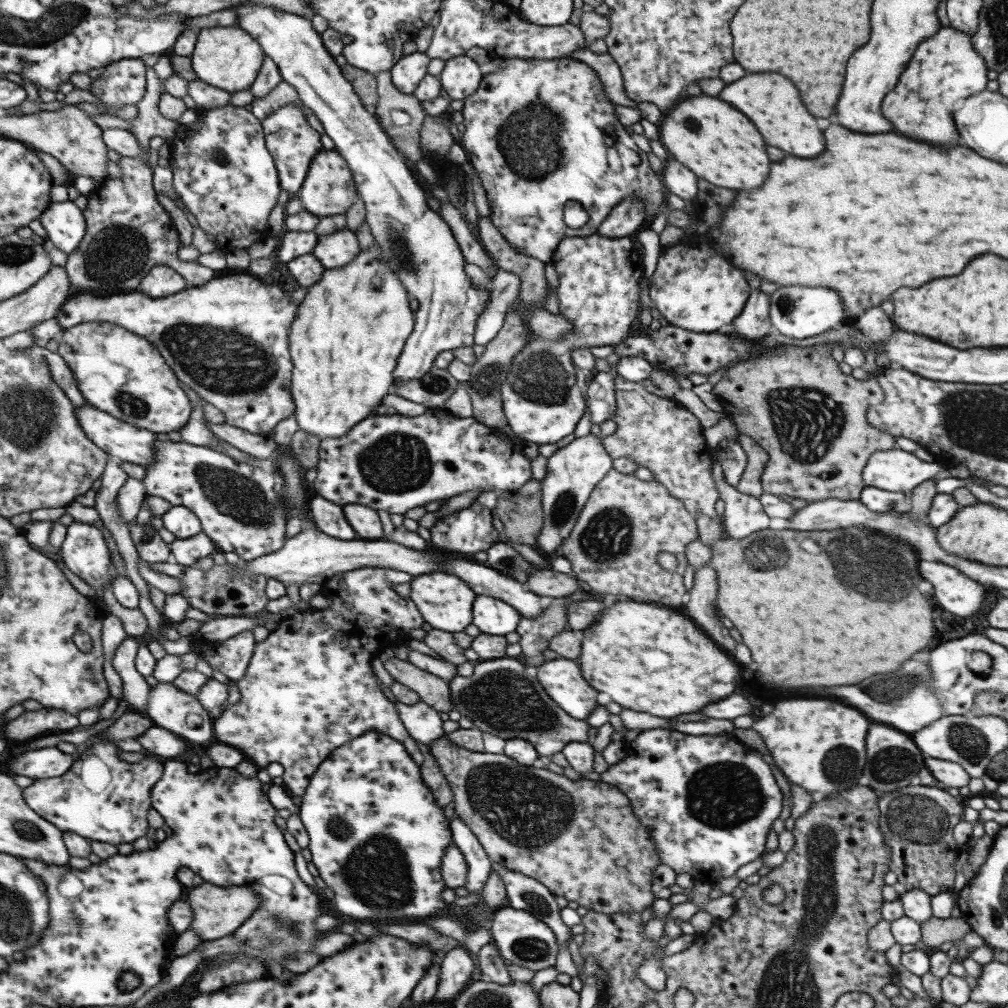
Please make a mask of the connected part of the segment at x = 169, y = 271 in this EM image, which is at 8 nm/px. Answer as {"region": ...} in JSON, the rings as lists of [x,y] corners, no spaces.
{"region":[[[155,265],[139,281],[135,290],[146,294],[149,298],[158,299],[175,294],[186,288],[186,282],[172,268]]]}

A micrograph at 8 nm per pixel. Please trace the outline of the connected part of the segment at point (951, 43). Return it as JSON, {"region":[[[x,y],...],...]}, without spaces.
{"region":[[[940,25],[937,33],[913,51],[897,84],[880,104],[881,116],[903,136],[937,146],[957,146],[959,138],[952,112],[961,99],[986,90],[987,70],[983,59],[973,50],[969,35]]]}

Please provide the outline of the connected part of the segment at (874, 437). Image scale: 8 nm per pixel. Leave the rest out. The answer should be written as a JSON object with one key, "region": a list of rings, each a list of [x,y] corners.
{"region":[[[785,345],[780,350],[767,351],[755,360],[747,359],[729,367],[710,392],[739,434],[749,436],[766,452],[768,459],[760,474],[763,493],[785,494],[807,502],[833,498],[852,501],[860,498],[864,487],[861,473],[871,454],[895,447],[894,436],[889,430],[877,429],[866,420],[869,406],[884,400],[876,378],[885,368],[876,366],[874,371],[866,374],[865,380],[858,380],[841,373],[830,352],[823,347]]]}

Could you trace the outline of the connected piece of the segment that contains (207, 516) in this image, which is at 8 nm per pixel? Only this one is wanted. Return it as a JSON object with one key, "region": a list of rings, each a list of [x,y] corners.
{"region":[[[157,440],[154,448],[154,461],[146,466],[141,480],[147,495],[161,497],[172,505],[185,506],[200,521],[201,531],[211,540],[214,547],[223,554],[233,552],[240,562],[250,561],[281,549],[283,542],[287,540],[287,512],[283,502],[273,491],[273,474],[237,462],[206,446]]]}

